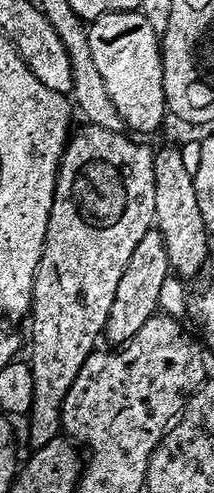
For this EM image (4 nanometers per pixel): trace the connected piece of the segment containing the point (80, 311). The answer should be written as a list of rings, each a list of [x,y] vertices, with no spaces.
[[[87,122],[81,123],[81,125],[77,132],[75,129],[69,135],[68,142],[64,146],[64,153],[60,156],[60,168],[56,171],[56,189],[52,195],[44,245],[42,246],[42,254],[38,258],[38,266],[32,283],[32,306],[30,309],[30,317],[32,316],[32,357],[27,363],[34,378],[34,402],[30,402],[30,410],[26,417],[28,444],[29,449],[32,450],[46,446],[46,442],[50,442],[55,436],[61,435],[60,411],[62,410],[62,402],[66,398],[70,386],[74,386],[74,378],[78,378],[78,370],[82,370],[82,362],[86,362],[86,358],[97,347],[96,339],[98,341],[101,339],[106,326],[106,318],[110,314],[110,306],[114,302],[114,290],[118,290],[118,282],[122,279],[122,270],[126,270],[126,262],[130,262],[130,254],[134,254],[134,246],[138,246],[142,234],[153,231],[156,218],[154,214],[153,149],[151,147],[148,149],[146,145],[139,144],[136,141],[139,139],[133,138],[123,131],[106,130],[102,126],[94,126]]]

